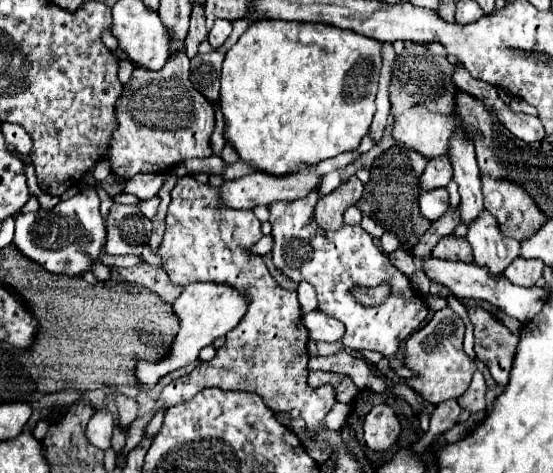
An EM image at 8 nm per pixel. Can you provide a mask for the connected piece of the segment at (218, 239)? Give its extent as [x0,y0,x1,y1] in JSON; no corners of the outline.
[120,177,336,454]

